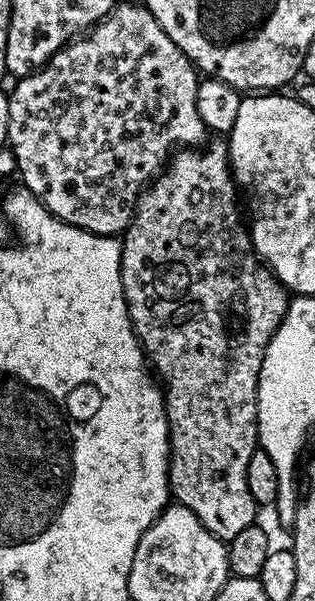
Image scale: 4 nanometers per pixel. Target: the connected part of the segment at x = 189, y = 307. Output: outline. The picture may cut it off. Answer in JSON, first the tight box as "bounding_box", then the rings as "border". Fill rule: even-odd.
{"bounding_box":[121,143,289,543],"border":[[[219,143],[219,145],[210,145],[211,144],[208,144],[206,148],[202,150],[202,152],[204,151],[203,154],[199,154],[199,151],[196,151],[191,147],[176,152],[174,156],[170,158],[169,164],[166,168],[160,172],[159,176],[154,178],[150,186],[139,194],[139,199],[135,203],[135,214],[131,216],[131,221],[121,237],[121,244],[123,247],[123,250],[121,251],[121,287],[123,288],[123,294],[125,295],[127,313],[131,316],[131,326],[135,328],[135,335],[139,338],[140,345],[143,346],[146,360],[149,362],[154,376],[158,378],[162,385],[163,404],[167,406],[167,430],[171,436],[171,461],[167,464],[167,484],[171,487],[171,497],[174,498],[178,504],[189,507],[189,511],[193,511],[193,515],[197,515],[197,519],[201,519],[201,523],[208,531],[210,531],[210,533],[217,535],[220,541],[226,543],[233,539],[233,535],[238,535],[240,531],[245,531],[245,527],[256,524],[257,521],[257,517],[255,517],[257,506],[253,499],[253,495],[249,495],[249,483],[245,479],[245,471],[249,471],[249,459],[255,453],[256,448],[259,445],[259,372],[263,370],[263,360],[267,354],[267,348],[271,342],[271,336],[278,331],[280,323],[283,322],[283,316],[287,314],[289,293],[288,290],[283,288],[280,281],[276,279],[275,274],[272,273],[266,265],[260,262],[259,258],[255,255],[254,249],[251,248],[251,234],[248,226],[245,224],[244,218],[243,221],[239,218],[239,201],[235,198],[235,193],[237,194],[237,186],[235,184],[235,178],[231,175],[231,166],[227,160],[226,144]]]}

